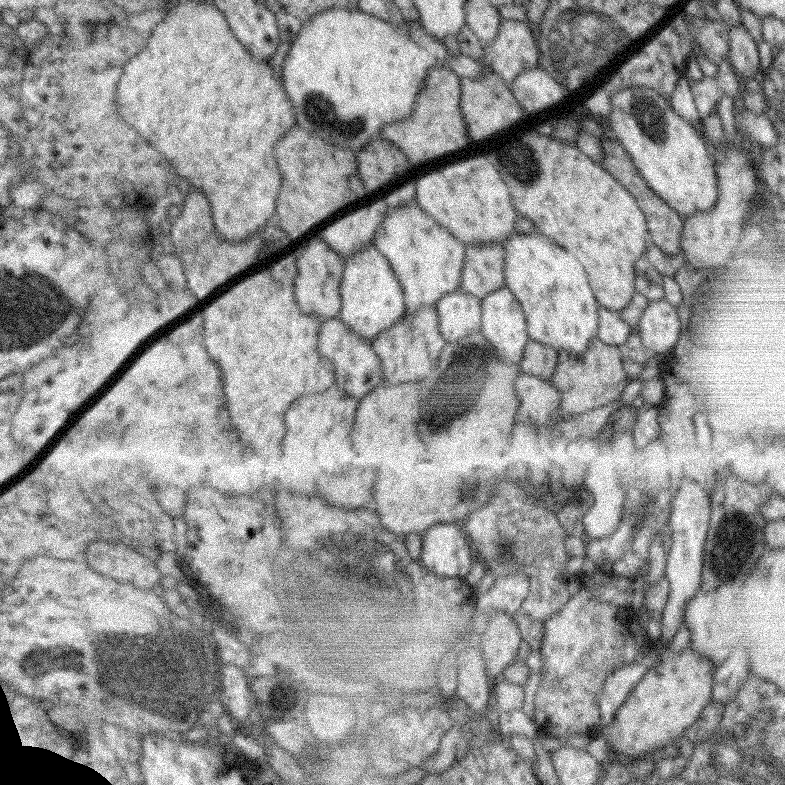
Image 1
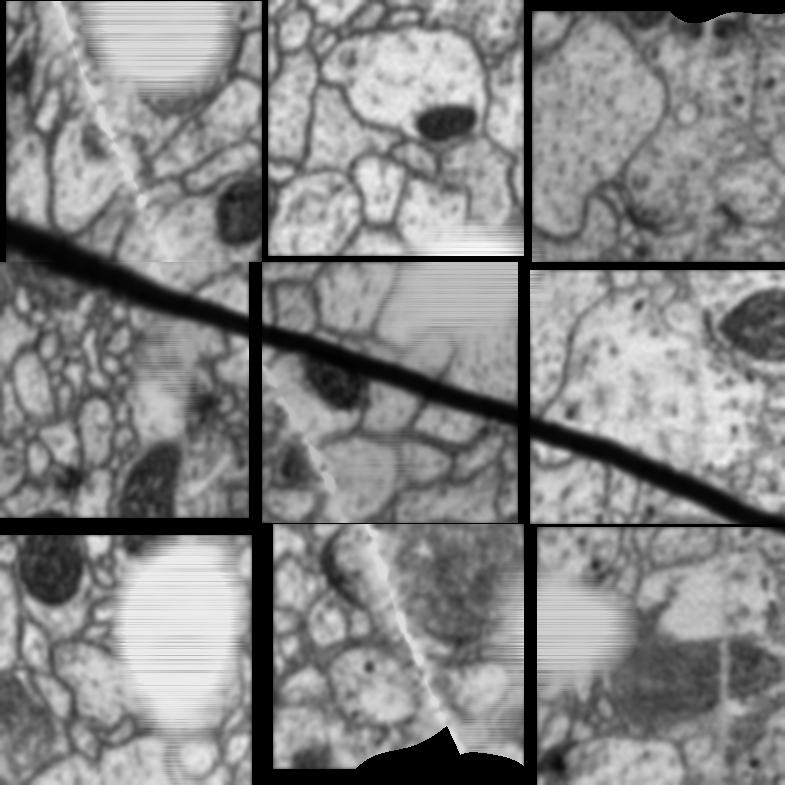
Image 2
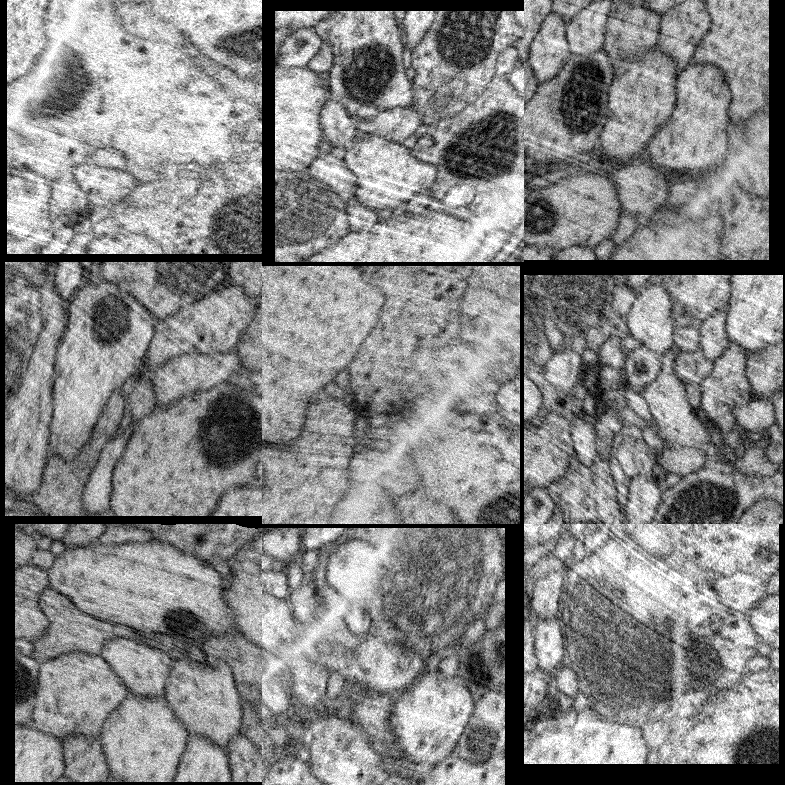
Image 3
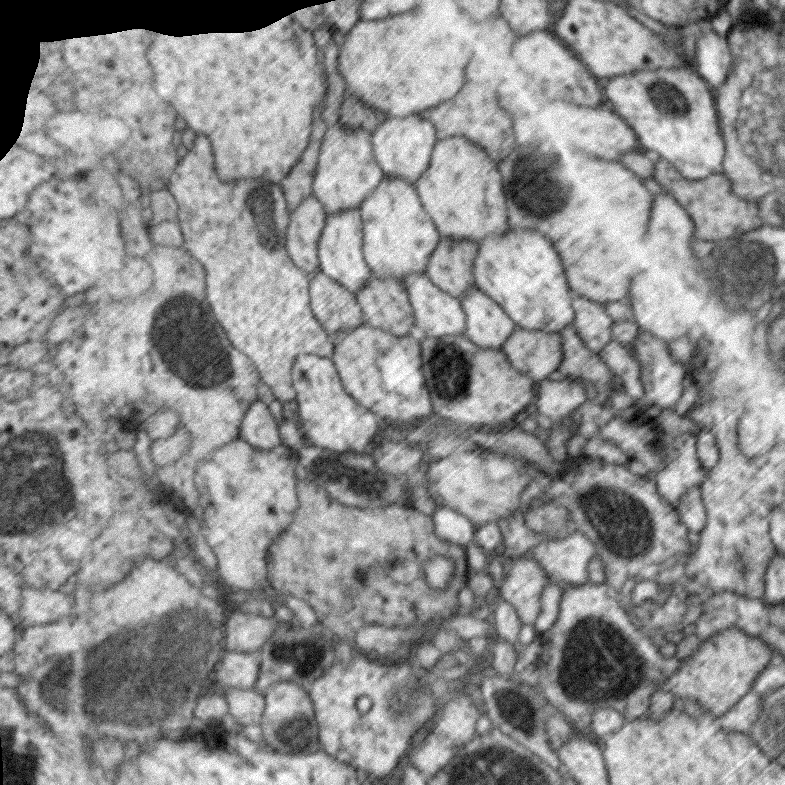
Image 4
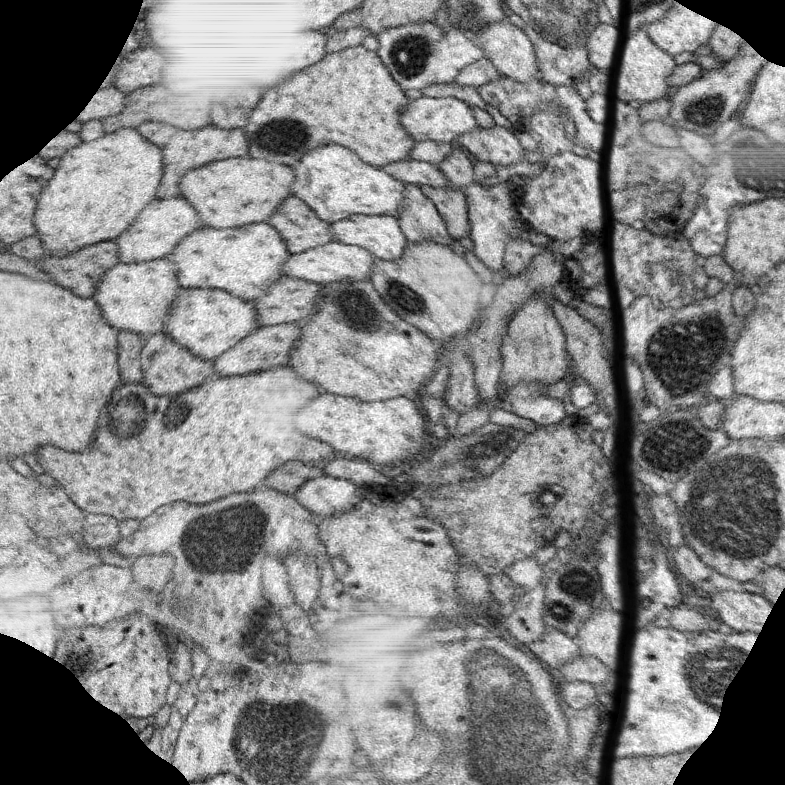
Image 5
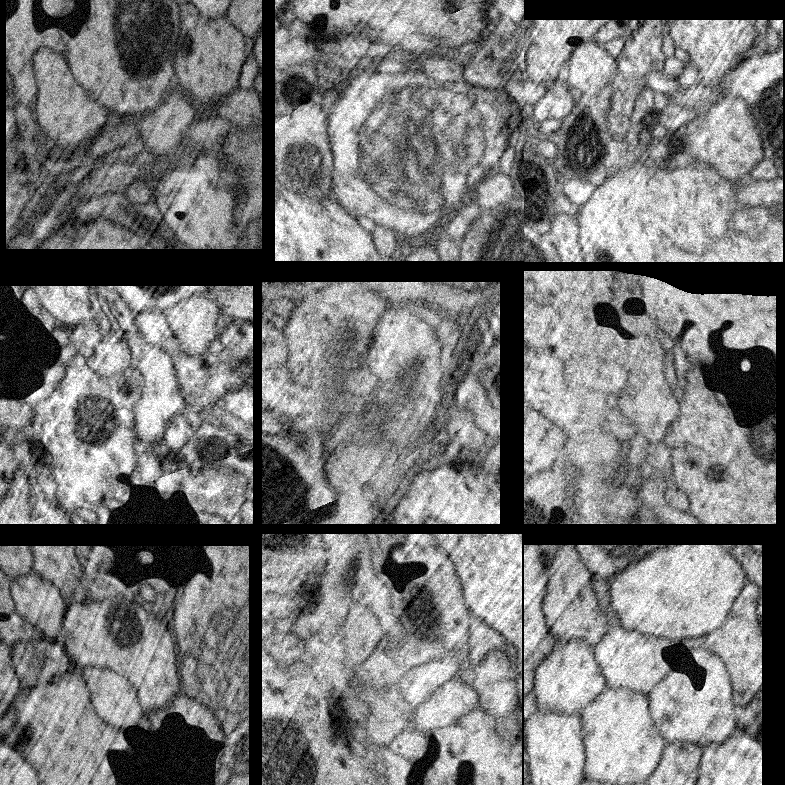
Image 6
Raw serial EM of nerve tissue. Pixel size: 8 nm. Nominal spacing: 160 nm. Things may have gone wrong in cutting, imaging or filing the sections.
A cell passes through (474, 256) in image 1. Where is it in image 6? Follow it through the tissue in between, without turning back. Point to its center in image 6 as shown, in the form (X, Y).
(677, 779)

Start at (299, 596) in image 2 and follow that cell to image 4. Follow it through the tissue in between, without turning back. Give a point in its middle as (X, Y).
(526, 582)

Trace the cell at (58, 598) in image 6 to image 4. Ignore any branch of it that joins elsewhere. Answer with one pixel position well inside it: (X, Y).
(558, 74)

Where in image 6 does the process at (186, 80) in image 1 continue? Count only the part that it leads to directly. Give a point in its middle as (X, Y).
(733, 302)

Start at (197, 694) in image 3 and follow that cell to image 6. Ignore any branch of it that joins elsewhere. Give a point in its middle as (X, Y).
(567, 682)

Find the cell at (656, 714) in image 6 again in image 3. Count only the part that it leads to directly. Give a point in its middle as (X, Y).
(76, 687)

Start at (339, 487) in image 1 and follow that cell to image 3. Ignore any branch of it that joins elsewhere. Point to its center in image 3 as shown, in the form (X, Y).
(639, 190)

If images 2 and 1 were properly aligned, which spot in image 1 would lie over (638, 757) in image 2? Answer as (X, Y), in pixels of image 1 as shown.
(183, 750)

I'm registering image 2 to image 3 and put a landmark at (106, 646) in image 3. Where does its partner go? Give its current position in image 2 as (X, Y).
(351, 149)

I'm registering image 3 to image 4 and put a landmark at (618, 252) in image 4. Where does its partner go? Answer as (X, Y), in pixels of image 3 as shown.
(161, 511)

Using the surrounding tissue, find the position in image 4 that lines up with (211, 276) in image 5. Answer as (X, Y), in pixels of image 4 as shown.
(374, 205)

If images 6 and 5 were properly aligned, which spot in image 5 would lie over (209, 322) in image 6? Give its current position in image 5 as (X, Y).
(492, 11)

